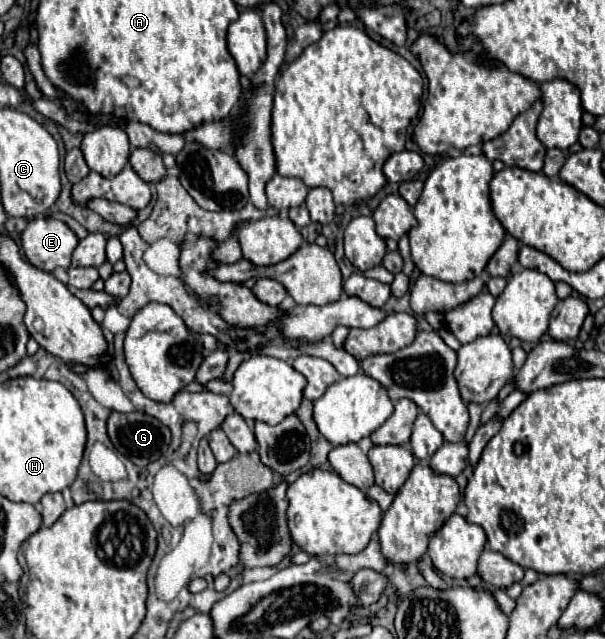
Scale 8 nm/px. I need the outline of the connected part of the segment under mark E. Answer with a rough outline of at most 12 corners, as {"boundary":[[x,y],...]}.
{"boundary":[[35,217],[21,233],[25,257],[43,271],[67,269],[77,235]]}

